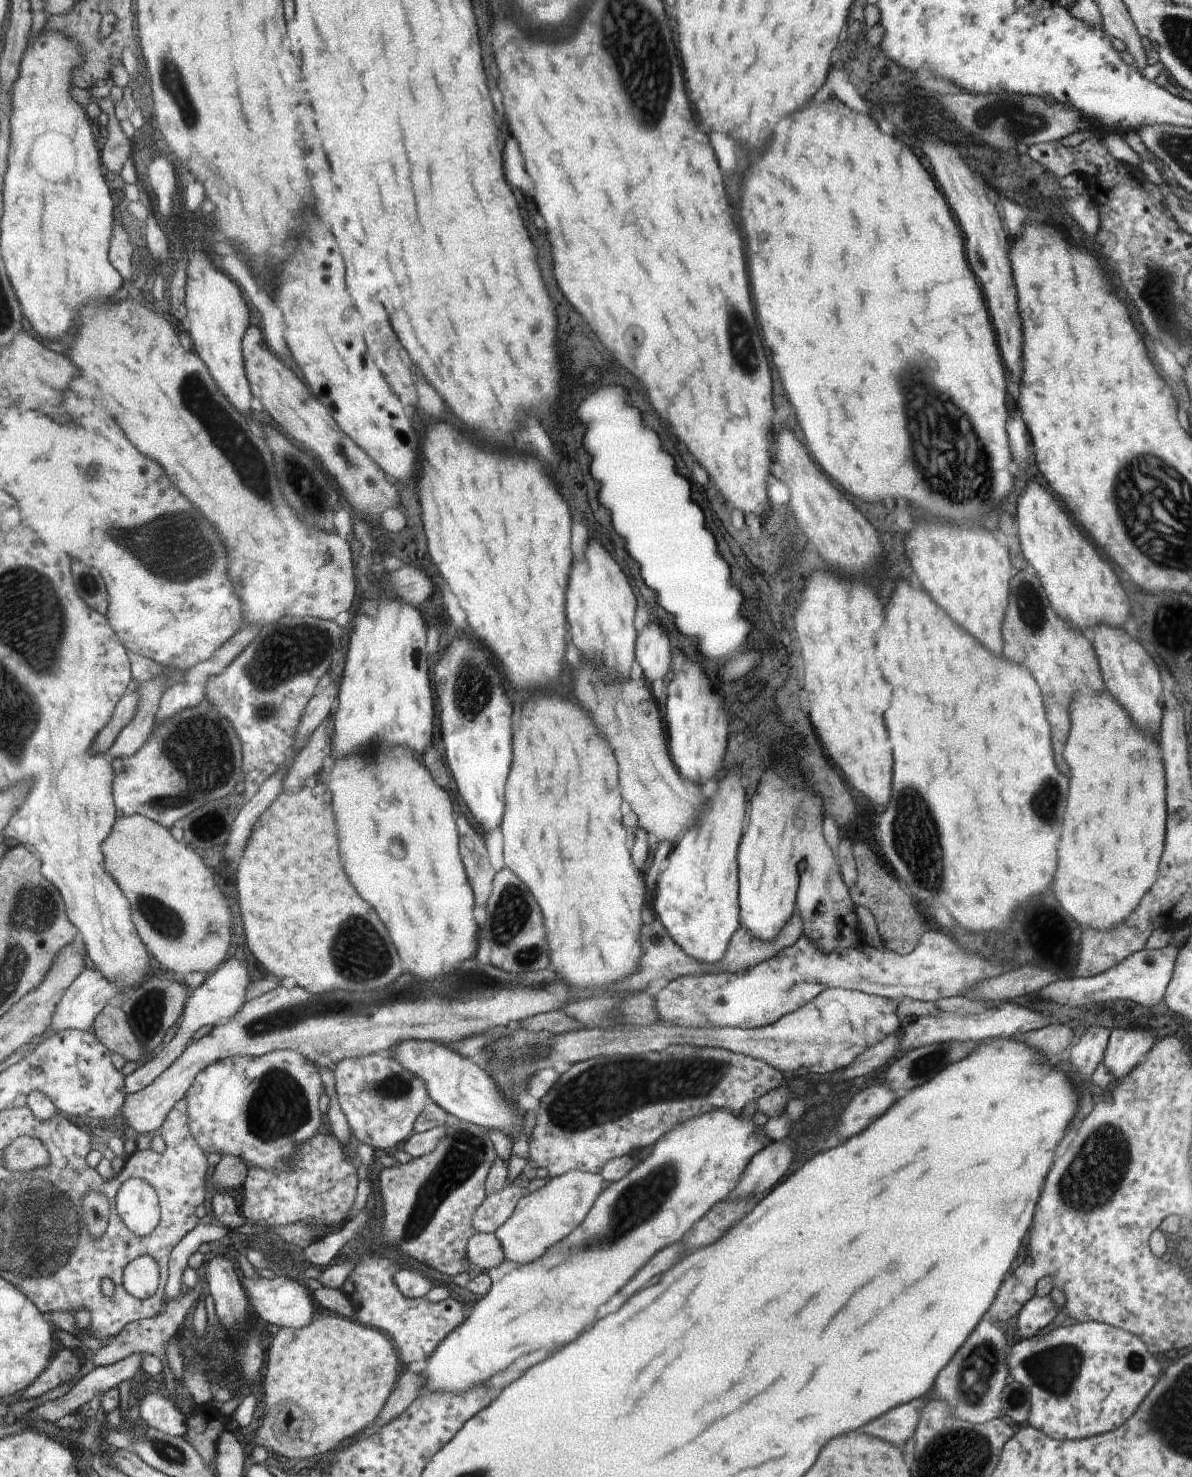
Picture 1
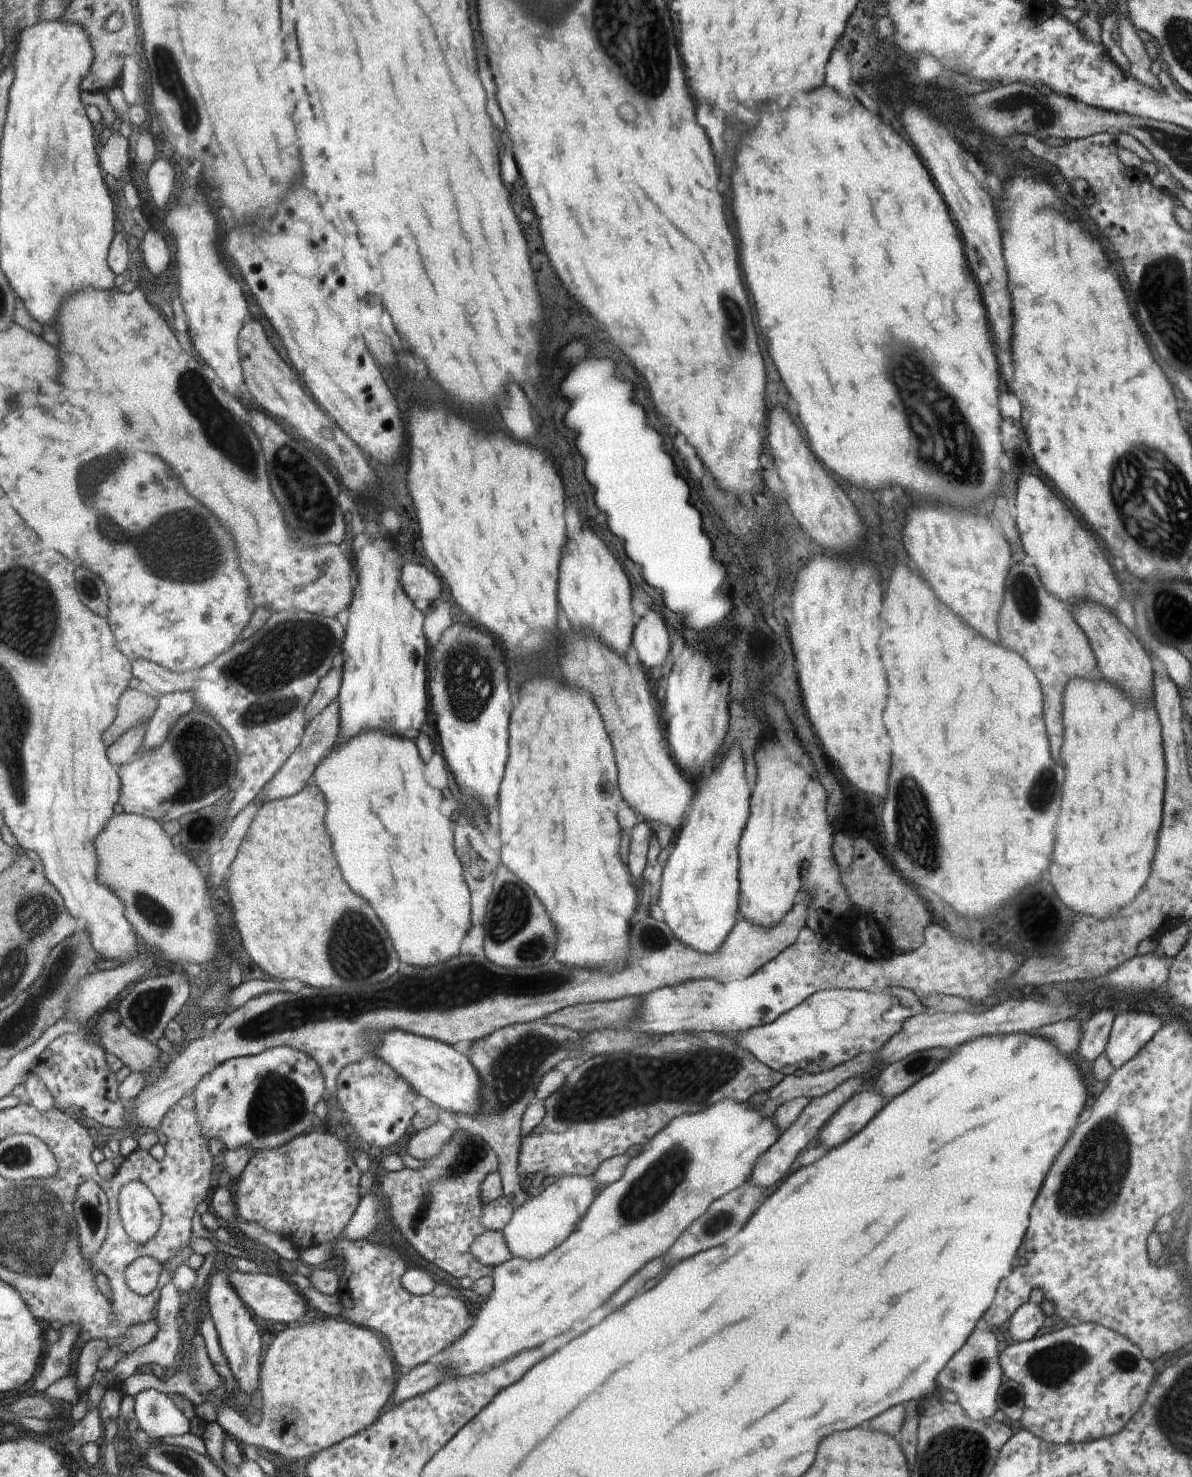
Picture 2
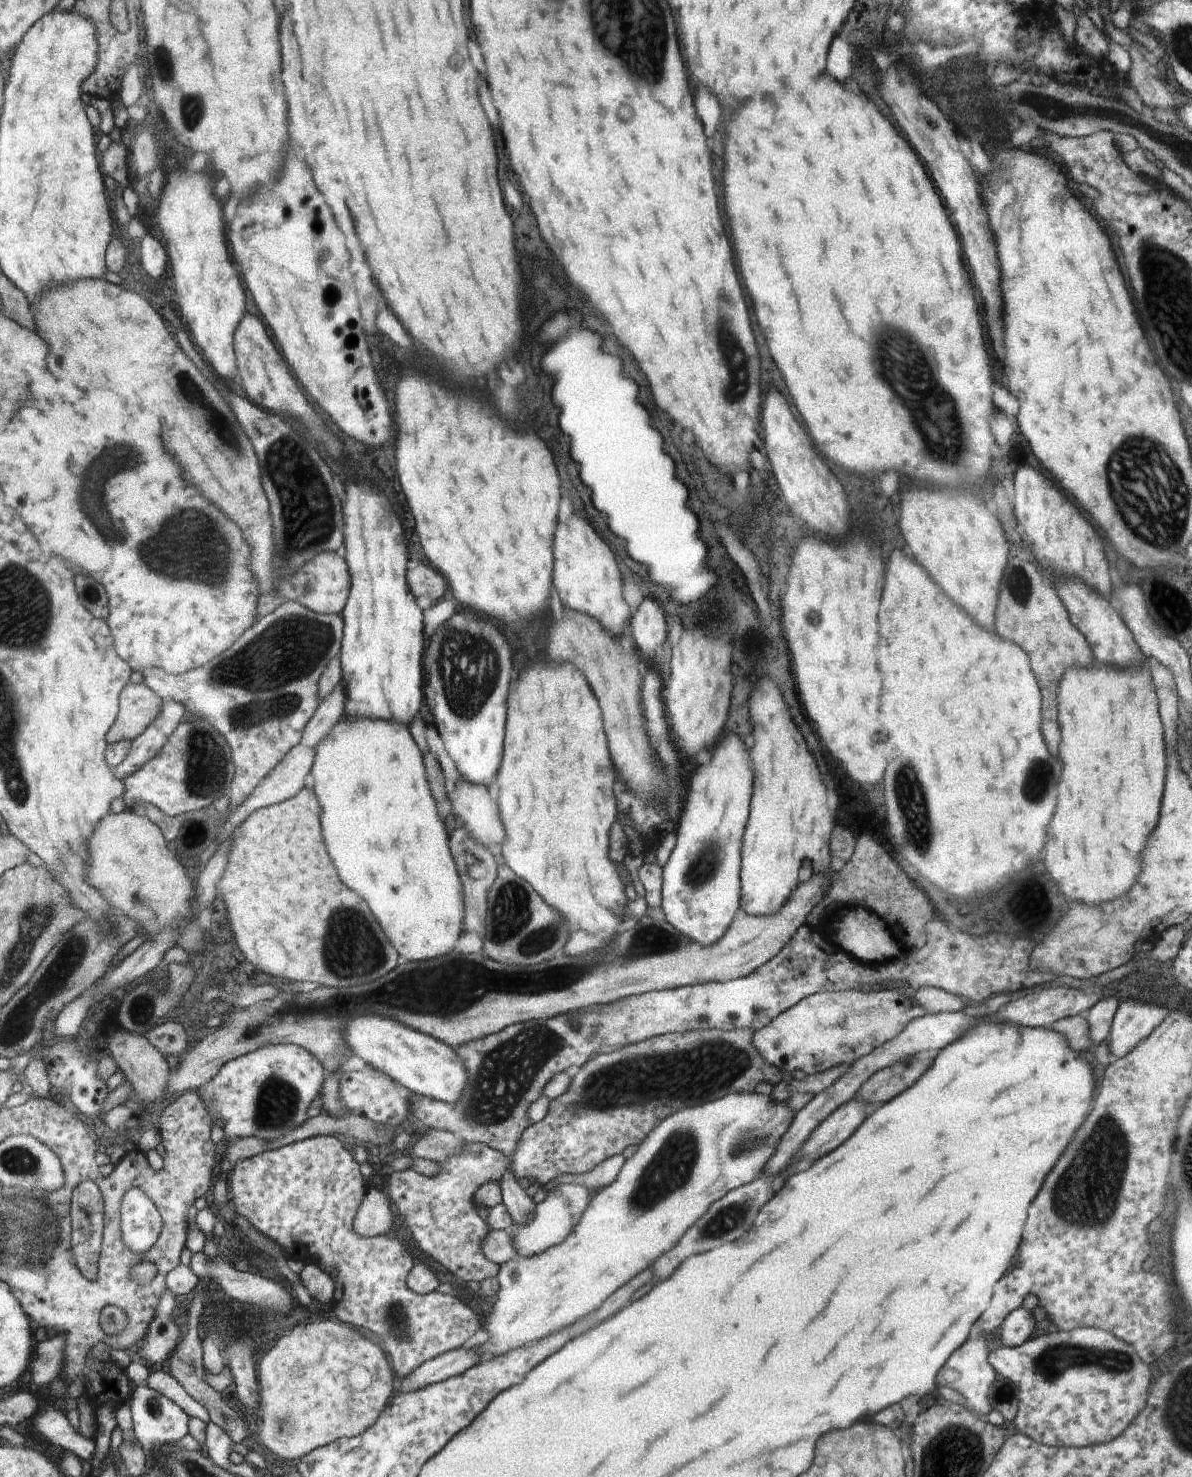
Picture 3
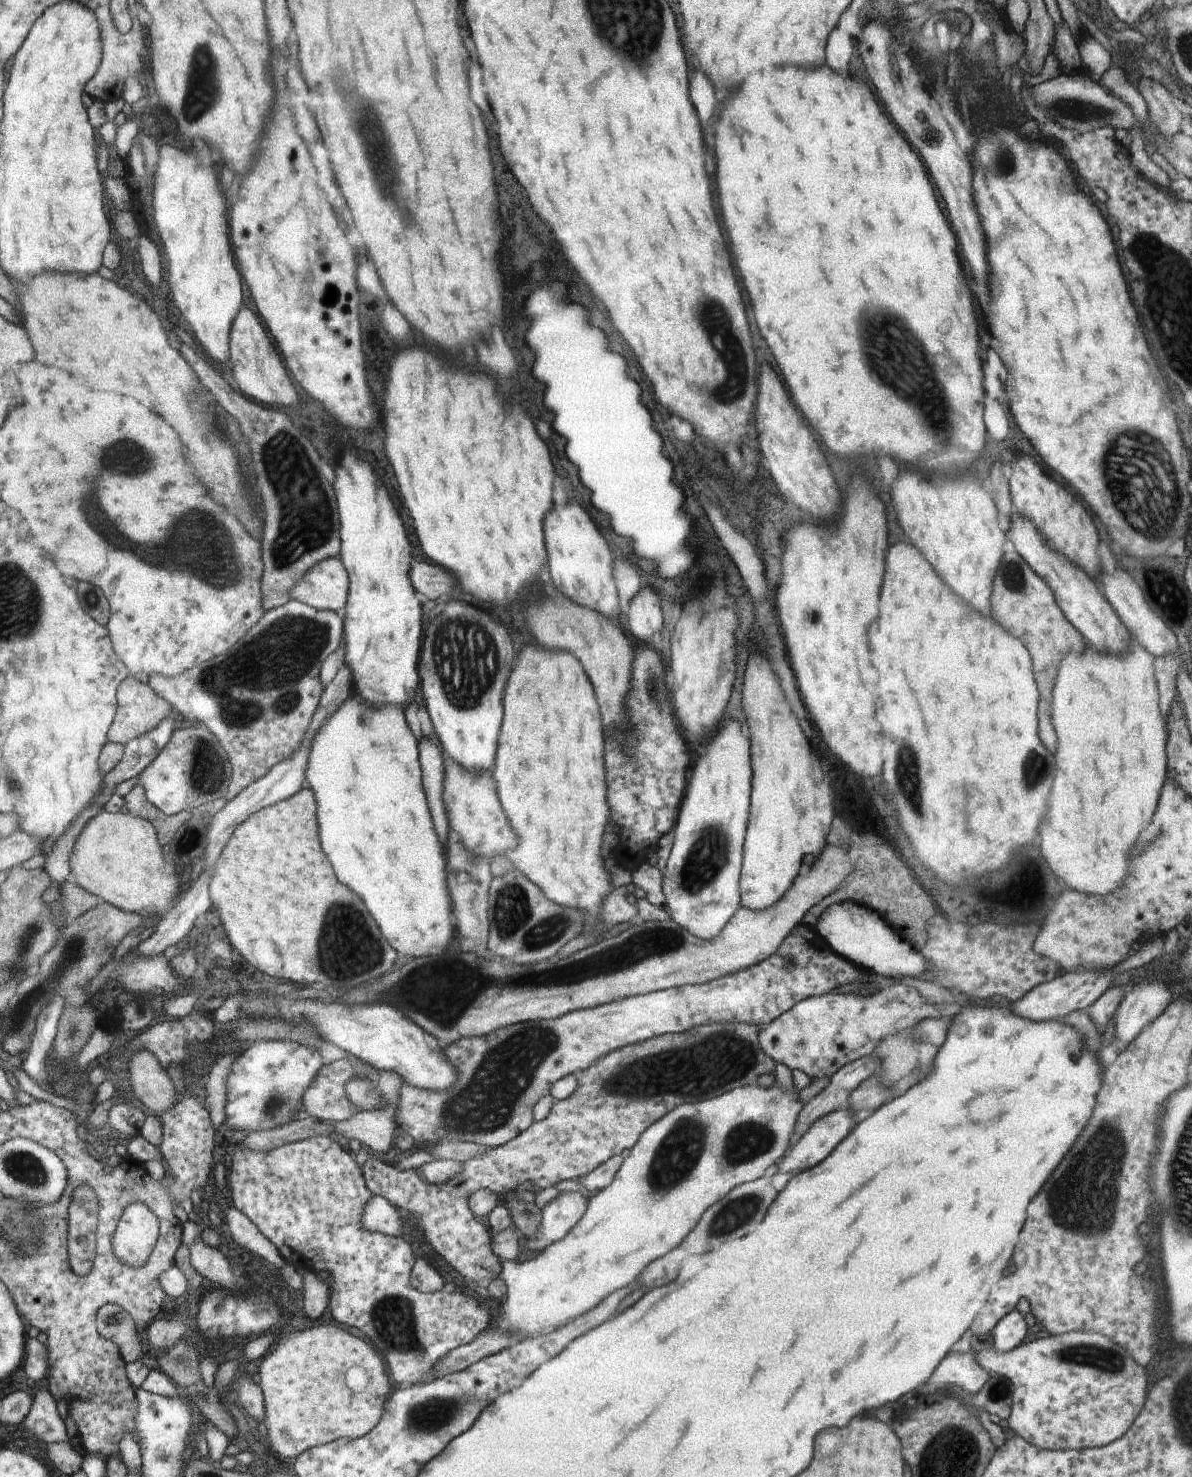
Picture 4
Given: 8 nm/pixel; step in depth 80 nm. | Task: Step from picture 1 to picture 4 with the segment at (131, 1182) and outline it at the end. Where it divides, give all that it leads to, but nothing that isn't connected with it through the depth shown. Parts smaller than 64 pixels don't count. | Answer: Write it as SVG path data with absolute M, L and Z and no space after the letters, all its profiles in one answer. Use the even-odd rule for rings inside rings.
M136 1202L128 1206L112 1235L113 1253L126 1266L145 1266L152 1244L159 1237L159 1220L148 1204Z

